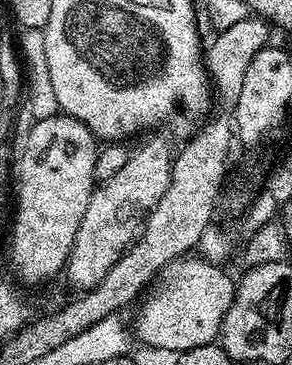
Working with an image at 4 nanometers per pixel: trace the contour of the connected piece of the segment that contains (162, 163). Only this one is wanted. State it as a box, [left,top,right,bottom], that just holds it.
[65,134,175,294]

